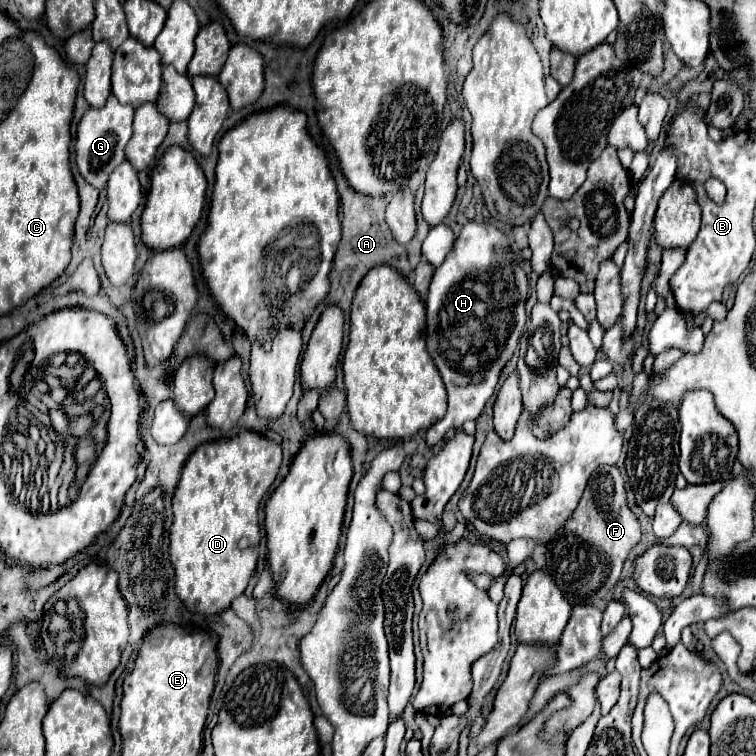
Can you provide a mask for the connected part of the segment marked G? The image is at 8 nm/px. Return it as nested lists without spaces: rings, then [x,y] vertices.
[[[110,96],[104,108],[90,108],[76,130],[76,166],[84,180],[92,184],[94,188],[102,190],[108,182],[110,172],[122,164],[124,158],[124,146],[132,136],[132,116],[134,108],[128,104],[120,104],[116,96]]]

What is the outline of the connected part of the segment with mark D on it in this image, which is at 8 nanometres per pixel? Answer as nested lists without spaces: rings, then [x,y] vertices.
[[[240,430],[240,434],[228,440],[200,444],[188,458],[172,498],[174,520],[170,528],[170,558],[176,572],[176,594],[190,612],[218,614],[246,590],[256,568],[256,548],[260,544],[258,506],[276,480],[280,462],[280,446],[252,430]]]

